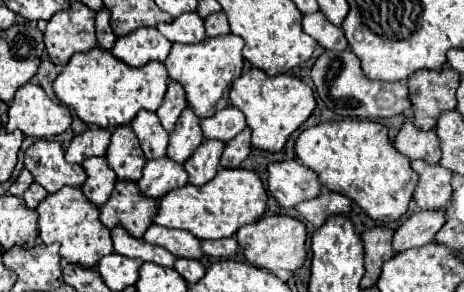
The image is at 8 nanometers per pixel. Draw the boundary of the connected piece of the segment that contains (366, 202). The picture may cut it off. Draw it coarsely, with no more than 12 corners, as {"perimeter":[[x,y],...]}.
{"perimeter":[[313,125],[295,153],[371,219],[405,215],[419,175],[387,127]]}

